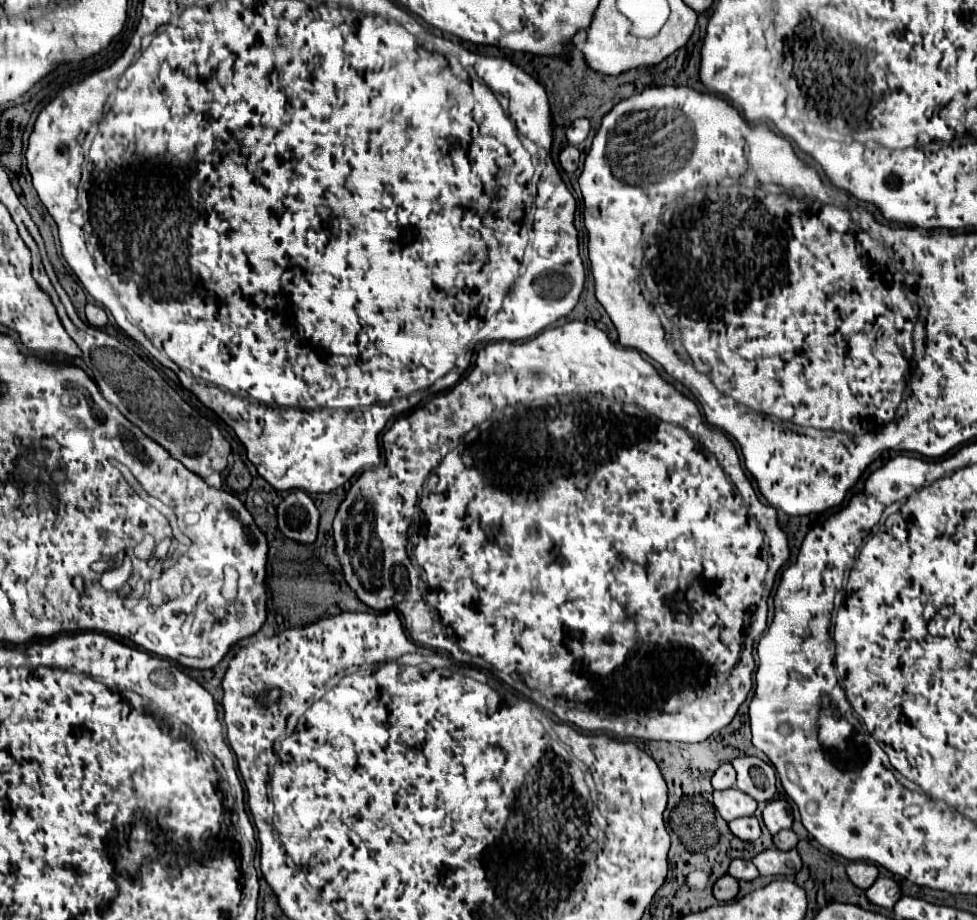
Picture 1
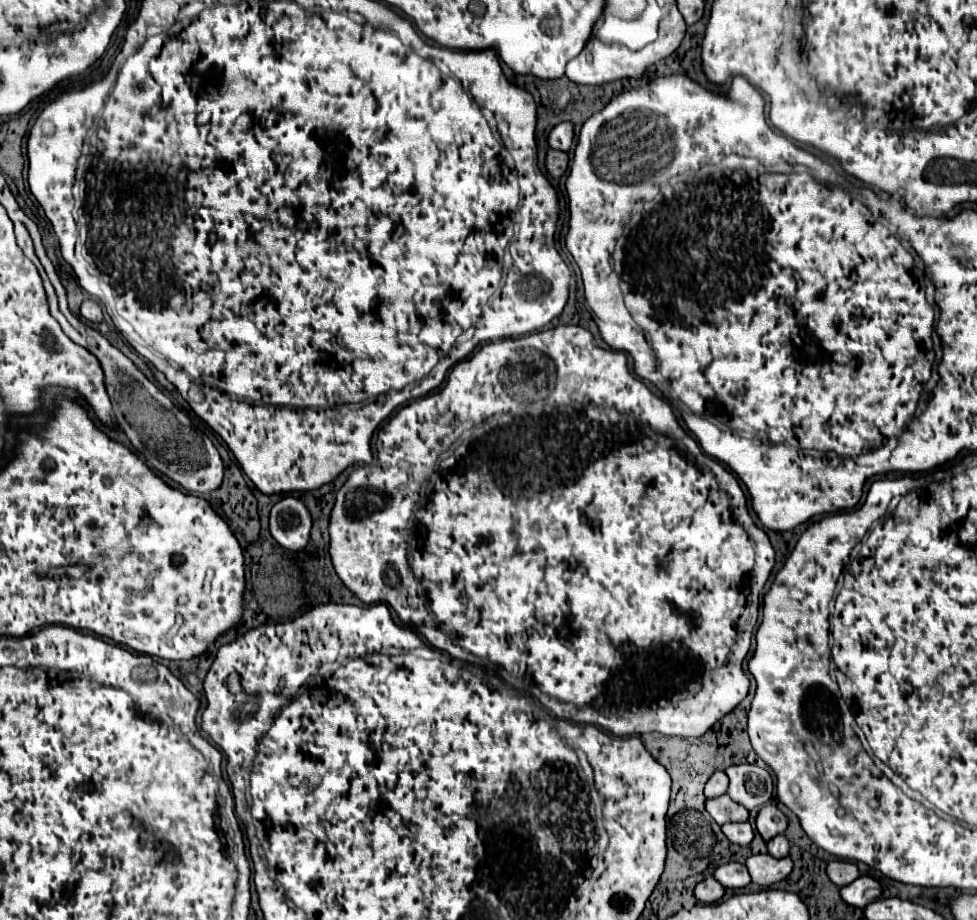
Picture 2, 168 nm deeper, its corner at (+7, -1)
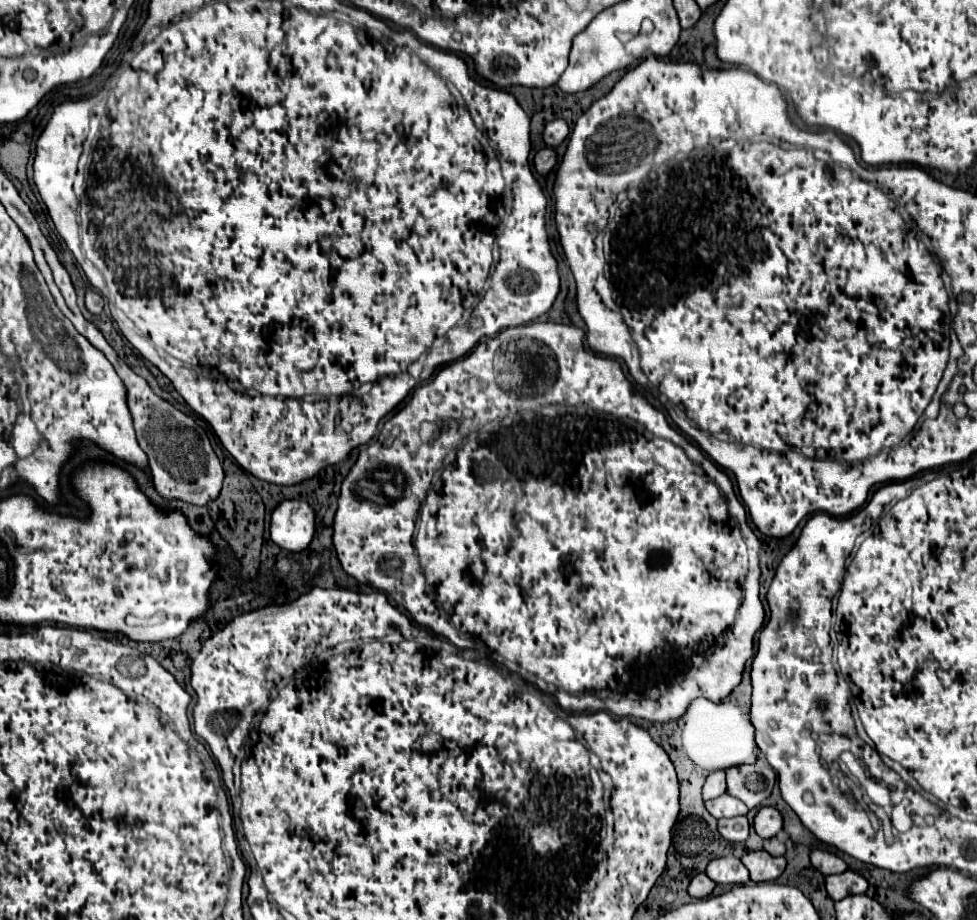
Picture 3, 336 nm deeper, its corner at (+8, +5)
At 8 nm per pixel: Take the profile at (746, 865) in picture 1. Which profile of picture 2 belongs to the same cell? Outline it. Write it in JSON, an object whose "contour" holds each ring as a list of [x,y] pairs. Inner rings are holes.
{"contour":[[[724,863],[714,871],[716,881],[720,881],[724,887],[730,889],[740,889],[750,883],[748,869],[742,863]]]}

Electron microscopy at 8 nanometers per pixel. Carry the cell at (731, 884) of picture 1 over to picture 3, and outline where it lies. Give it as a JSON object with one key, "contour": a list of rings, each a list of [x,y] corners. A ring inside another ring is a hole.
{"contour":[[[699,873],[691,879],[691,885],[689,885],[689,895],[695,897],[695,899],[705,899],[713,893],[715,889],[715,881],[711,881],[705,873]]]}

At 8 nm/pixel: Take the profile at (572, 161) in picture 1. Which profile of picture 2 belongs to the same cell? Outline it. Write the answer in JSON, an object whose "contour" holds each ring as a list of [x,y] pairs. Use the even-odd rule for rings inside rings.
{"contour":[[[550,149],[548,155],[546,155],[546,171],[548,171],[554,179],[558,179],[566,169],[568,169],[568,155],[562,153],[562,151]]]}

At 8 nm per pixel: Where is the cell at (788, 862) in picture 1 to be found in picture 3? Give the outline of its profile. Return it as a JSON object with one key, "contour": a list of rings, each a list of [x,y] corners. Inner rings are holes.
{"contour":[[[765,849],[749,851],[741,861],[749,869],[751,881],[755,881],[755,883],[777,879],[783,873],[785,865],[787,865],[785,857],[773,857]]]}

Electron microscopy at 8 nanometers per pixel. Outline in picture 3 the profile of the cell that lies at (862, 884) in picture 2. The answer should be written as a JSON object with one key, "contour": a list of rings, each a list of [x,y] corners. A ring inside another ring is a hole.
{"contour":[[[845,871],[841,875],[829,875],[825,879],[825,887],[829,897],[833,897],[835,901],[845,899],[847,895],[855,895],[855,893],[865,893],[869,889],[869,883],[863,875],[855,873],[855,871]]]}

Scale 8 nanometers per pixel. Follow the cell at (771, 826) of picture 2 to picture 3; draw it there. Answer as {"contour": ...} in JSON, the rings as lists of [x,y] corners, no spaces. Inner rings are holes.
{"contour":[[[761,807],[755,815],[753,825],[761,839],[769,839],[783,829],[783,817],[775,807]]]}

